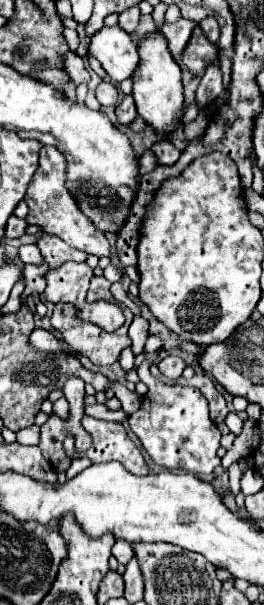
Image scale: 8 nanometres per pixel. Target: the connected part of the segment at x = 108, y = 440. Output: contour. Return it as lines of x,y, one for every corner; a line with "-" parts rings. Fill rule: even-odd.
86,415
82,425
88,429
94,443
88,449
88,453
76,453
74,443
70,439
66,439
64,447
68,451
68,457
72,457
72,459
90,457
92,463
106,463
106,461
116,459
134,475
146,475
148,473
148,465
146,465
140,449
128,437
122,423
102,421
102,419
94,419
90,415

